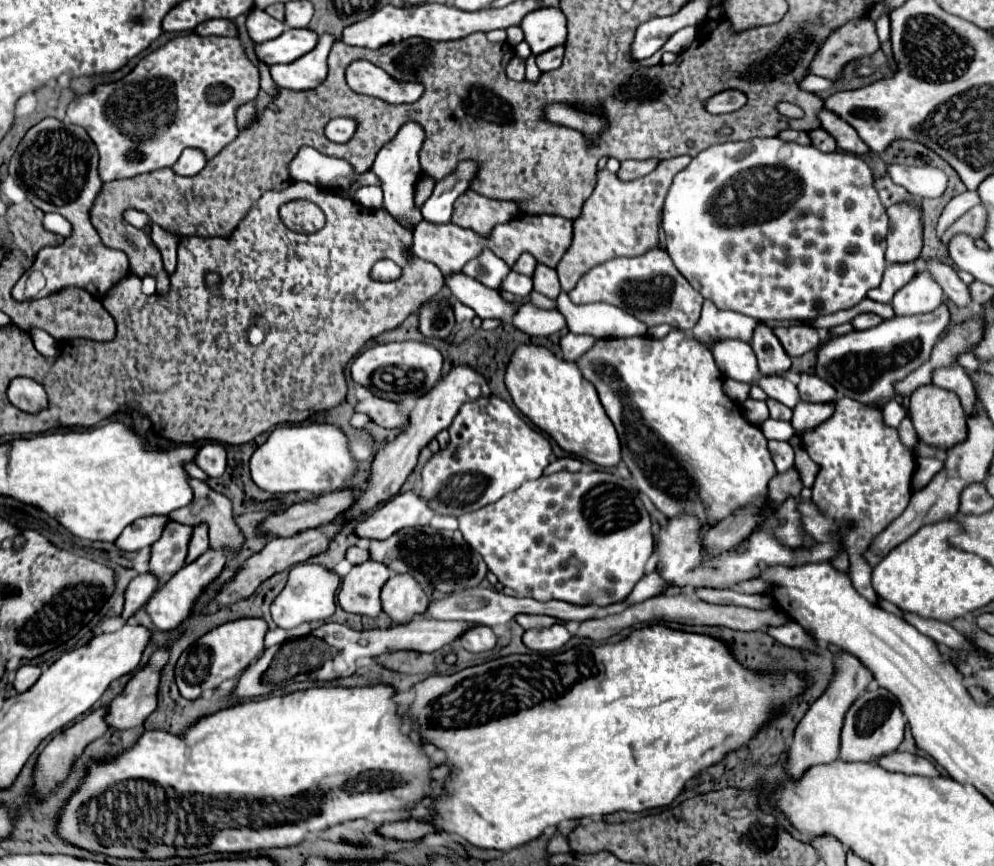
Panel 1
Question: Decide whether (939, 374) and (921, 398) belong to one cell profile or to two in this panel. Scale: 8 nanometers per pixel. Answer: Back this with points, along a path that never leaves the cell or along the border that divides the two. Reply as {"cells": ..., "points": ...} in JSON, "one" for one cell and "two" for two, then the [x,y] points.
{"cells":"two","points":[[931,382],[939,388],[954,392],[955,396],[958,396],[962,402],[962,407],[966,410],[967,416]]}

